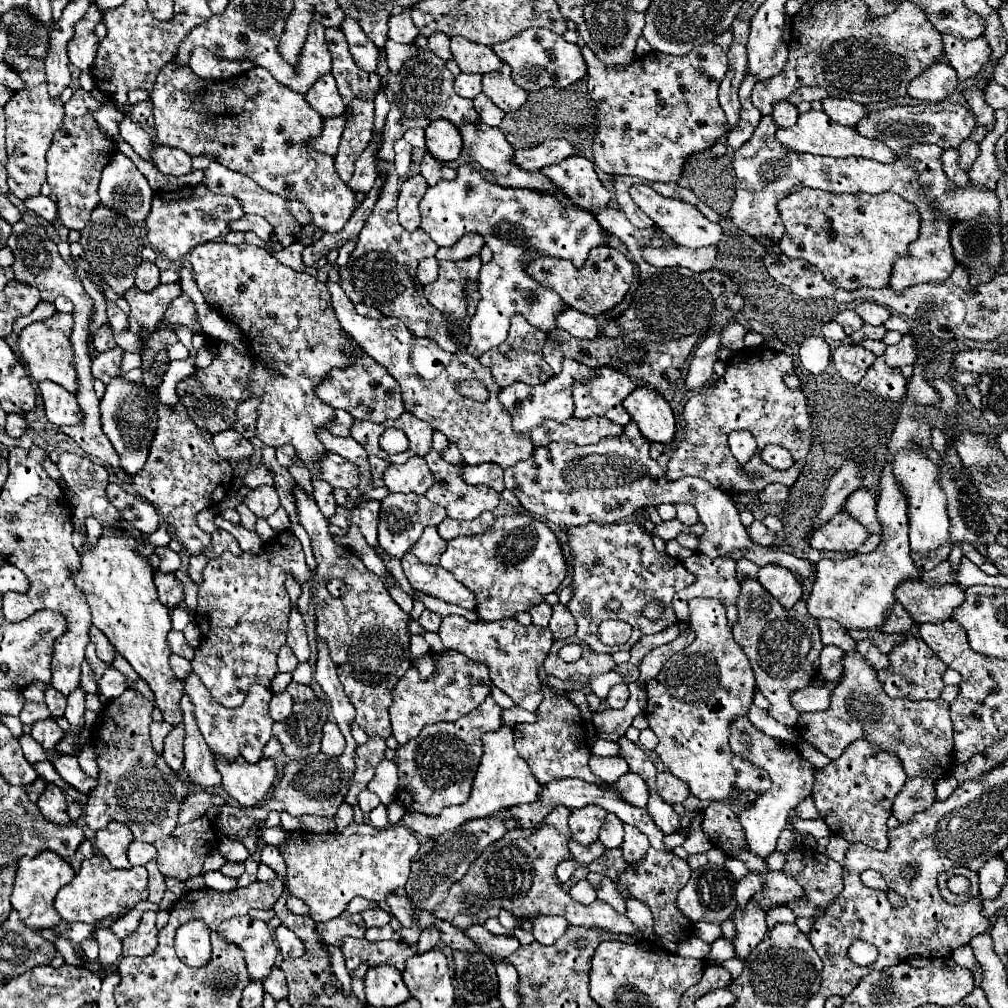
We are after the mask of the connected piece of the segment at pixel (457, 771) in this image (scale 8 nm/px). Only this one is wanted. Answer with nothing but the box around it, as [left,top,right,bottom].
[395,697,503,815]

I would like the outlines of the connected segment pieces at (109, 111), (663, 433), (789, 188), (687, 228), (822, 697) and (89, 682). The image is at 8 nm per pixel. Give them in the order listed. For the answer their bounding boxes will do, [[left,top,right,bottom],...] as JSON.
[[95,105,125,137],[623,387,675,443],[731,115,999,293],[629,185,725,247],[791,685,831,711],[81,661,97,693]]

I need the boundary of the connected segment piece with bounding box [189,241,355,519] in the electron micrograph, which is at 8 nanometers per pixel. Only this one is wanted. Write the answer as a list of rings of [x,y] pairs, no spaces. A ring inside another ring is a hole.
[[[209,241],[205,245],[197,245],[191,251],[189,261],[191,261],[193,273],[195,273],[197,287],[205,295],[207,303],[217,313],[221,313],[223,317],[233,321],[241,331],[245,331],[245,335],[251,341],[251,347],[255,353],[255,357],[253,357],[255,369],[251,373],[249,387],[251,387],[251,395],[261,397],[255,437],[271,447],[279,447],[283,443],[291,443],[295,447],[299,459],[303,459],[303,463],[311,471],[313,497],[315,497],[321,513],[327,519],[333,517],[335,509],[337,509],[333,489],[325,481],[317,479],[319,461],[327,453],[327,449],[323,447],[323,443],[317,437],[317,431],[329,427],[335,411],[331,409],[331,405],[323,405],[323,401],[319,401],[319,397],[315,395],[315,389],[319,387],[319,381],[325,381],[329,377],[331,369],[345,369],[347,365],[355,363],[355,355],[353,355],[355,341],[345,335],[343,327],[339,327],[335,311],[331,309],[331,297],[327,293],[327,285],[323,281],[319,281],[315,275],[297,273],[295,269],[279,263],[267,249],[257,247],[257,245],[247,245],[247,243],[229,245],[225,241]],[[271,363],[277,367],[277,375],[275,373],[271,375],[267,371]]]

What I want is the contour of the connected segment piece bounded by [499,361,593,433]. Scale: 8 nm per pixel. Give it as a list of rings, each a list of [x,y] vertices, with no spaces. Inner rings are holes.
[[[565,361],[563,363],[563,371],[559,375],[553,375],[549,381],[541,383],[541,385],[523,385],[521,381],[515,381],[513,385],[505,387],[499,391],[499,401],[501,405],[511,413],[511,425],[517,433],[531,433],[533,429],[537,429],[543,421],[553,419],[557,423],[563,423],[571,417],[573,411],[573,397],[571,397],[571,389],[573,389],[573,379],[579,377],[581,381],[587,381],[587,377],[591,377],[591,369],[579,365],[577,361]]]

